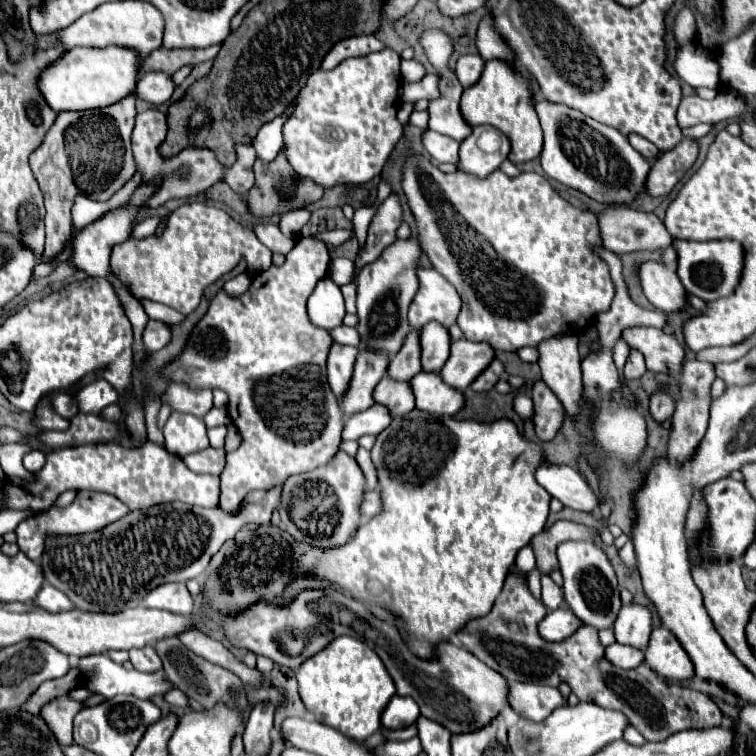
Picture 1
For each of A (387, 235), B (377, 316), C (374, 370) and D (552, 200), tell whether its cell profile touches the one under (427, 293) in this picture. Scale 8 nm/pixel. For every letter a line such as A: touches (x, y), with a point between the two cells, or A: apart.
A: apart
B: touches (412, 298)
C: apart
D: touches (455, 290)

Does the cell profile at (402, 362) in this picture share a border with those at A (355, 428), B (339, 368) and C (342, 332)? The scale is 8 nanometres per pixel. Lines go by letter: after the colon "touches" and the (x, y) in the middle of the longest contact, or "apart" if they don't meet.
A: apart
B: apart
C: apart

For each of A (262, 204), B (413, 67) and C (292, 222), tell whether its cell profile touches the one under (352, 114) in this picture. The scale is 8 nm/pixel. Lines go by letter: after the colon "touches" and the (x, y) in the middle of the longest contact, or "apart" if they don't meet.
A: touches (298, 174)
B: touches (399, 70)
C: apart

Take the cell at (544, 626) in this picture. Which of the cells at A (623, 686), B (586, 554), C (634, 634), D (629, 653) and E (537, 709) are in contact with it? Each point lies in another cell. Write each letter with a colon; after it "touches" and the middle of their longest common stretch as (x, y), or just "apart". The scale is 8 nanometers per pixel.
A: touches (552, 641)
B: touches (574, 614)
C: apart
D: apart
E: apart

